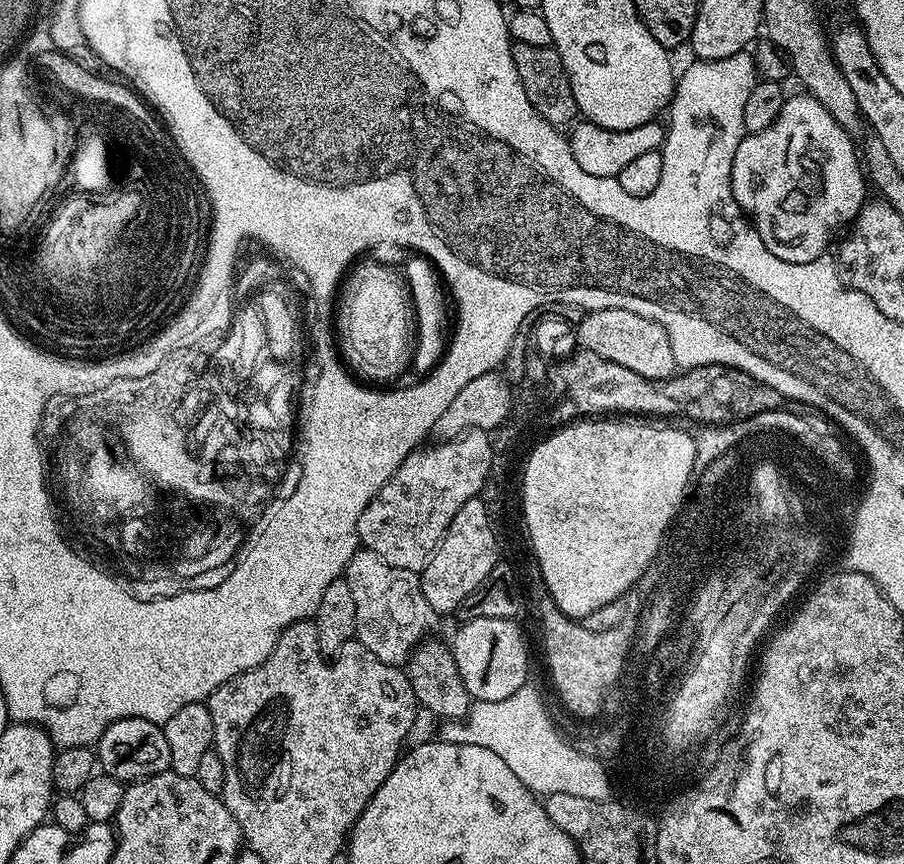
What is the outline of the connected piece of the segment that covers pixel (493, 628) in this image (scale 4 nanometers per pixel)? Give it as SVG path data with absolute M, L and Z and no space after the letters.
M502 617L465 620L450 639L454 662L458 662L458 674L466 682L466 690L473 701L502 701L509 698L523 684L529 683L528 650L521 625Z

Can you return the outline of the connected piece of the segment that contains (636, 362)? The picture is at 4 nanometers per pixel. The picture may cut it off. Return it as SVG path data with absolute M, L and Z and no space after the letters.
M607 308L597 312L589 311L584 319L575 325L577 345L585 352L593 352L610 362L618 362L618 366L626 366L626 370L634 370L634 374L642 374L642 378L666 380L677 371L674 362L674 350L670 347L670 338L666 330L658 322L650 318L642 318L642 314L633 314L630 310Z

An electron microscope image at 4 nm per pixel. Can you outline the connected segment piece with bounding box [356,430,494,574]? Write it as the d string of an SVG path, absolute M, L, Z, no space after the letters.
M473 430L464 432L453 440L440 440L433 448L416 448L404 459L402 466L394 470L394 474L372 499L370 506L362 510L356 527L360 544L378 554L378 558L382 558L390 566L398 566L402 570L418 574L426 566L426 562L430 562L434 550L438 550L450 522L454 522L454 514L458 514L458 510L462 510L466 502L470 502L478 491L483 490L481 481L490 476L494 467L492 438L487 432Z

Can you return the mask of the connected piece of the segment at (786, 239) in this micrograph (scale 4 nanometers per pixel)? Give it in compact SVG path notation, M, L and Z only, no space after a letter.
M799 95L785 99L778 118L766 130L745 135L738 150L734 150L734 162L730 166L734 198L762 238L766 250L795 264L814 262L814 258L825 255L829 251L828 243L837 239L836 231L847 229L866 203L866 173L857 145L855 148L850 134L830 118L826 106L810 95Z

